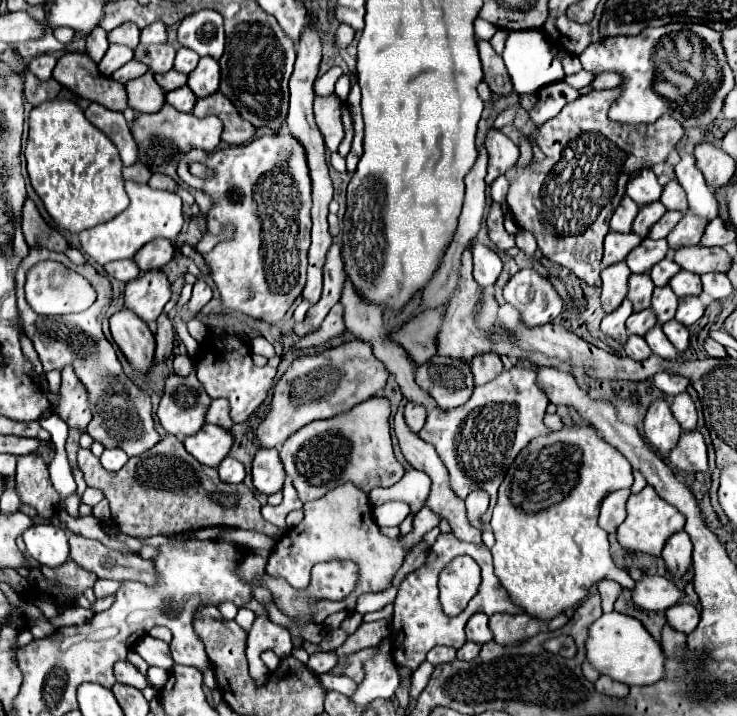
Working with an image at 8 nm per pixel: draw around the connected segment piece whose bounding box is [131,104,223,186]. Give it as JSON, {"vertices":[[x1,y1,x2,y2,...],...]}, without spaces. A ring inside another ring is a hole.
{"vertices":[[165,104,155,114,139,114,133,120,133,126,131,126,131,134,133,134,133,138,135,138,137,146,139,146,139,162,143,162,151,172,171,176,175,182,179,182,179,186,183,186,183,182,179,178,175,178,175,160,181,158,183,154,187,154,193,148,213,152,221,142,221,138,219,138,221,130,223,130,223,124,215,116,197,118,193,114,177,112,169,104]]}

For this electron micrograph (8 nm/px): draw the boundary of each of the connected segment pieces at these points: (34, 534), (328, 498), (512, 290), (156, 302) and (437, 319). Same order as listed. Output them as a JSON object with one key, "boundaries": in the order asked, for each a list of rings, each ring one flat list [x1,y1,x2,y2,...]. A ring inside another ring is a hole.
{"boundaries":[[[35,524,23,532,27,554,43,566,59,566,69,560,69,544,63,528,55,524]],[[345,482,337,486,335,490,327,492,319,500,311,500,305,504,305,518,297,526,291,528,275,546,273,554,267,562,267,574,285,578,293,588,307,588,311,578,311,568,317,562,329,562,329,560,351,560,359,566,359,580,355,590,343,598,343,600,317,600,313,604,313,614,309,618,297,618,299,624,321,624,329,614,345,610,353,612,355,602,361,594,367,592,381,592,385,590,397,570,401,568,407,550,401,544,401,538,387,538,379,532,371,510,365,512,363,502,369,502,369,496,361,492,353,482]],[[519,270,511,276,503,288,503,296,529,328,553,322,565,306,553,284,535,270]],[[143,272,125,288,125,308,135,312,143,322,155,322,171,300,169,280,163,272]],[[443,308,427,310,411,318,401,330,391,332,391,338,405,348,409,358,415,362,415,366,425,364,435,354,435,342,433,336,437,334,437,328,441,326]]]}

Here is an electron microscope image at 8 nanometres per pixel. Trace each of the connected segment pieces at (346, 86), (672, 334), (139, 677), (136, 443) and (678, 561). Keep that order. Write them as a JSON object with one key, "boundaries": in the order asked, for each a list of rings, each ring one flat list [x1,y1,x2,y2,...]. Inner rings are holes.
{"boundaries":[[[343,74,343,76,337,80,337,84,335,84,335,94,337,94,343,102,347,100,347,94,349,94,351,89,351,82,349,79,347,74]],[[669,320,665,326,661,326,663,328,663,332,665,332,665,336,673,342,673,346,679,350,679,352,683,352,683,350,687,350,687,346,689,346,689,330,687,330,687,326,683,326,681,322,677,322,677,320]],[[127,660,115,662,113,674,115,674,115,680,121,682,121,684,127,684,127,686,133,686,133,688,139,688,139,690,143,690,147,686,147,678]],[[31,248,25,260,21,260,17,272,15,272,15,290,17,290,17,308,19,308,19,324,27,338,31,338,41,362,43,370,63,370,65,366,71,366,75,376,85,384,85,390,89,394,89,404,93,410,93,418,87,426,87,432,93,440,101,442,105,448,121,448,127,452,127,456,139,456,153,448,161,438,155,432,153,416,151,416,151,398,137,388,125,374,117,360,117,354,111,346,111,342,105,338,101,330,101,320,111,304,111,284,105,276,97,274,97,270,91,264,73,264,65,254,51,252,47,248],[41,260,57,260,65,264,67,268,77,268,79,274,83,274,91,286,97,292,95,304,79,314,67,314,67,316,41,316,33,312,33,308,25,300,23,284,25,284,25,272,41,262]],[[687,532,673,534,667,540,661,558,665,560,665,566,671,572,671,576,681,578,691,566,691,540,689,540]]]}

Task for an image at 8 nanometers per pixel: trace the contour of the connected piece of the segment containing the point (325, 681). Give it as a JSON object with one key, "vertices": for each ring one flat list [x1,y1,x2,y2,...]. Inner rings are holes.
{"vertices":[[321,674,319,676,319,682,323,684,325,690,335,690,335,692,341,692,345,696,353,696,353,688,357,688,357,684,347,678,347,676,337,676,337,674]]}

